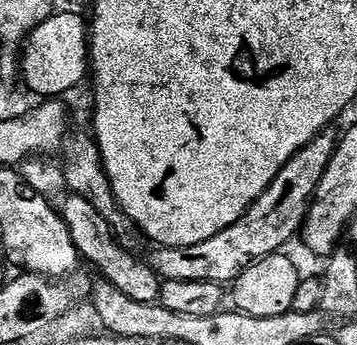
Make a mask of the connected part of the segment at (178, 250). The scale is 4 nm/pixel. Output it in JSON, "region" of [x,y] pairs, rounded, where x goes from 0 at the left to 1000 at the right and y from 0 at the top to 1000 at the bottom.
{"region":[[[919,371],[891,388],[854,429],[835,435],[829,446],[787,487],[787,499],[742,545],[742,557],[717,580],[700,603],[664,638],[664,649],[641,649],[630,672],[608,672],[608,684],[585,684],[585,696],[563,696],[563,707],[529,707],[527,713],[445,713],[417,739],[417,757],[434,791],[457,817],[473,812],[541,812],[543,817],[608,817],[616,823],[655,820],[675,803],[711,759],[731,754],[756,736],[779,736],[796,722],[793,710],[815,687],[835,681],[860,632],[860,614],[882,583],[882,559],[899,533],[899,510],[910,510],[910,487],[922,487],[922,464],[938,446],[944,388],[936,374]]]}

